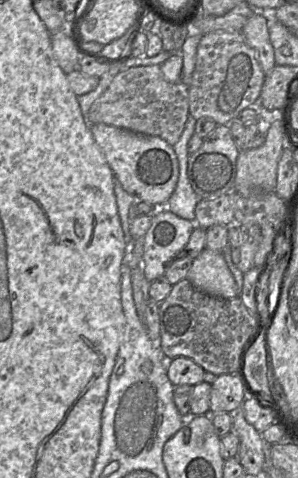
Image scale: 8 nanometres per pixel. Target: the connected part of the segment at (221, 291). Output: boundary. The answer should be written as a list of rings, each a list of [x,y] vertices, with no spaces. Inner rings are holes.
[[[204,248],[192,261],[186,279],[200,291],[217,298],[237,298],[237,285],[222,252]]]

